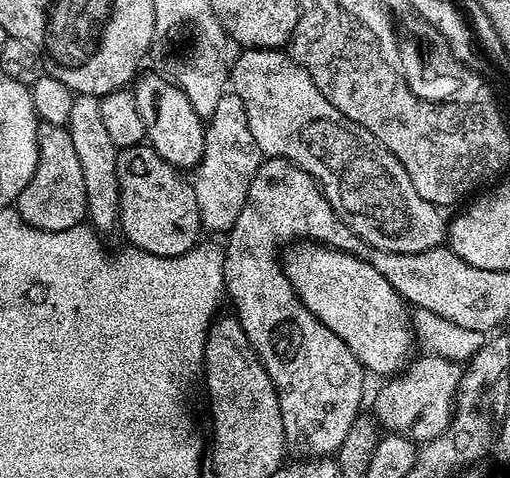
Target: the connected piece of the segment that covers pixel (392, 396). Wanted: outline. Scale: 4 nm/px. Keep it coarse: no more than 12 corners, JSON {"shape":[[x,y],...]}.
{"shape":[[423,355],[384,380],[384,430],[437,439],[451,423],[461,369]]}

